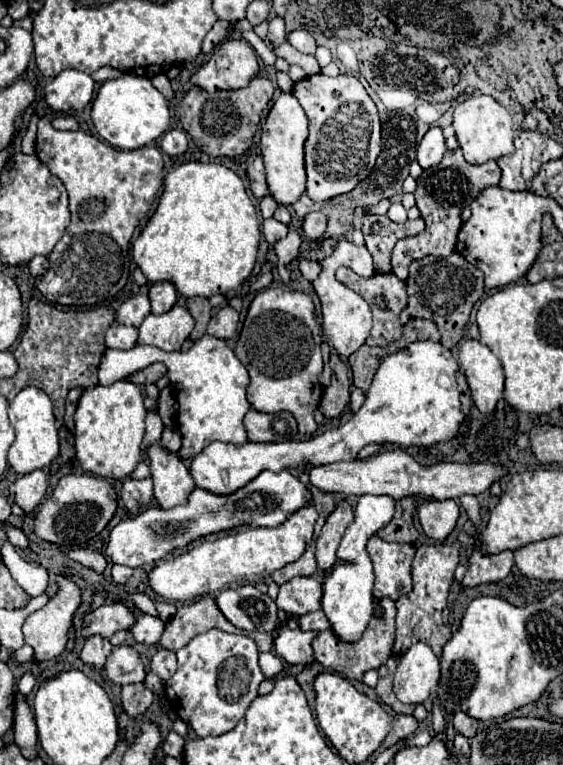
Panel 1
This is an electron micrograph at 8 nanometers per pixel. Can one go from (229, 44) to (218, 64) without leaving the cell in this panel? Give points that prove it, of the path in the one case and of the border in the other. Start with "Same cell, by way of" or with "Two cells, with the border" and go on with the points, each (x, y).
Same cell, by way of (218, 60)

